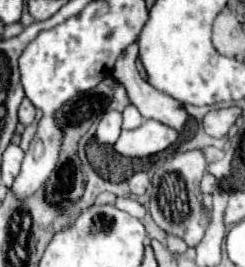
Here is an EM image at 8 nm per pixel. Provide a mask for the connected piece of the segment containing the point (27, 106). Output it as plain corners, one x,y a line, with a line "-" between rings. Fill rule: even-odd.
28,98
22,100
20,110
18,110
18,118
20,118
20,122
22,122
24,126
28,126
28,124
34,122
34,118
36,118
36,106
34,106

